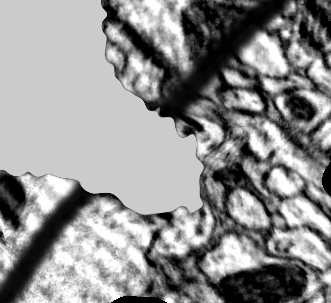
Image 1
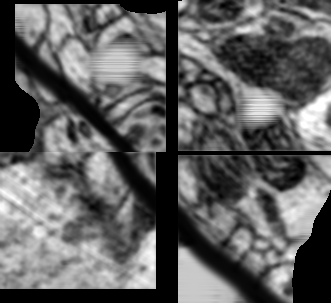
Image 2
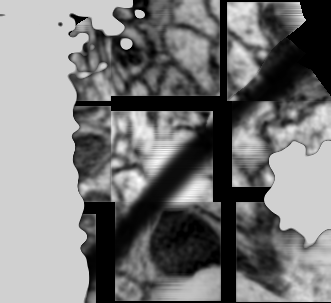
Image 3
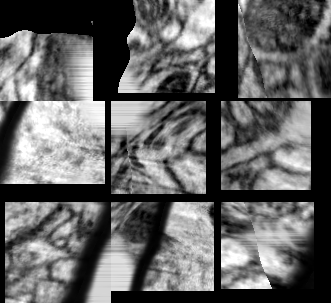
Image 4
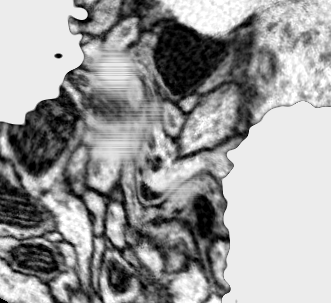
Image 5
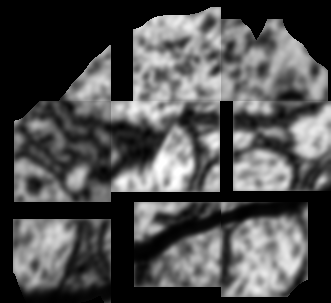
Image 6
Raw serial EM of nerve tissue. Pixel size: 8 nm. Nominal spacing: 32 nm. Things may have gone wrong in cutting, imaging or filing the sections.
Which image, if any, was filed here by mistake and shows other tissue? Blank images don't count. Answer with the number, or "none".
6

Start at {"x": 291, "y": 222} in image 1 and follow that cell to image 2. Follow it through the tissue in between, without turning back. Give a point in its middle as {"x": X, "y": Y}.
{"x": 60, "y": 21}

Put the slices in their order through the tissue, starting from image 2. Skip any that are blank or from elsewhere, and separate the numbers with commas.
2, 3, 5, 4, 1

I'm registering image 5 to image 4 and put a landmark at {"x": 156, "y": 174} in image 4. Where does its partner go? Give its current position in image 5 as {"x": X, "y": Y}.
{"x": 182, "y": 174}

